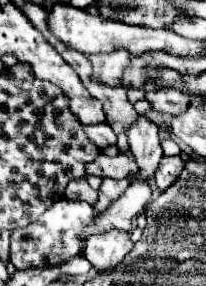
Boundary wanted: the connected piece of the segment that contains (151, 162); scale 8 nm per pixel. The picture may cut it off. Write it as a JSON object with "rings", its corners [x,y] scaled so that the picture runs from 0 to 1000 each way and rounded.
{"rings":[[[680,402],[670,423],[621,458],[621,500],[631,500],[631,535],[670,570],[670,605],[621,612],[621,633],[631,640],[718,633],[767,591],[767,570],[786,556],[767,444],[738,423],[718,423],[699,402]]]}

